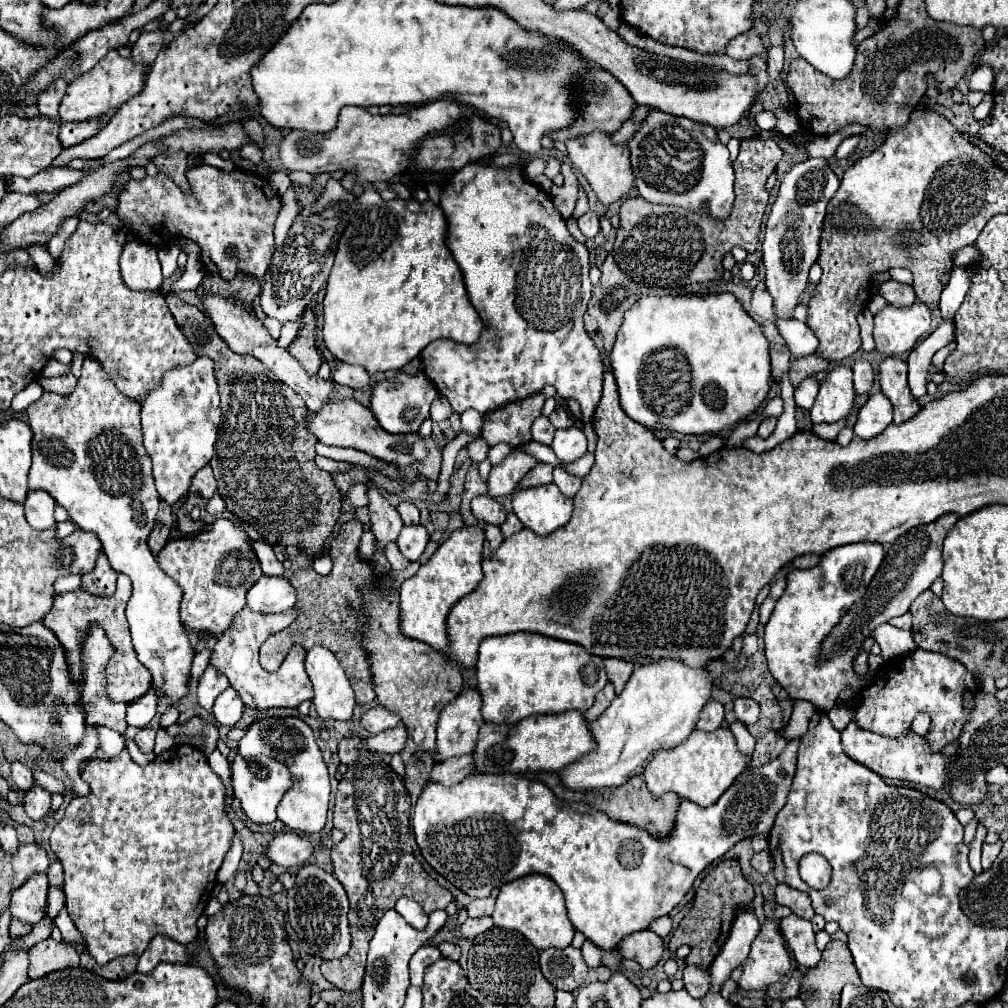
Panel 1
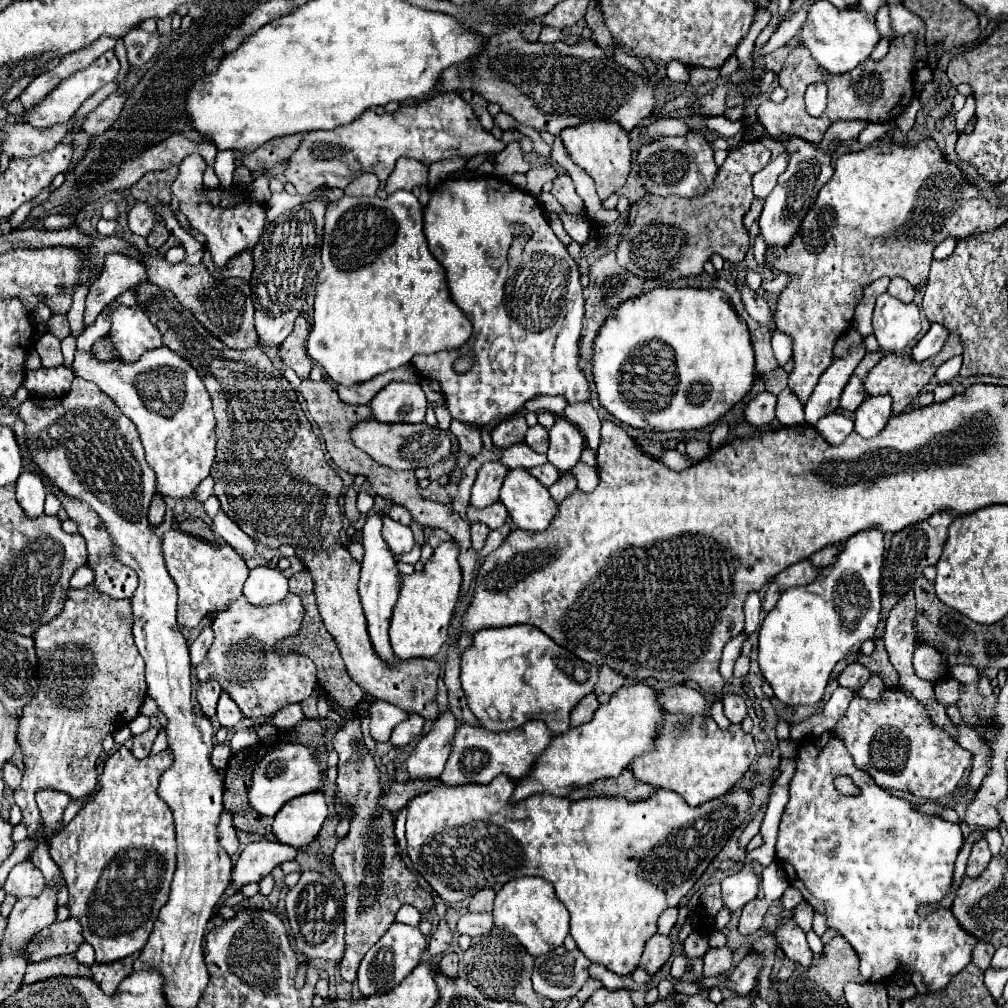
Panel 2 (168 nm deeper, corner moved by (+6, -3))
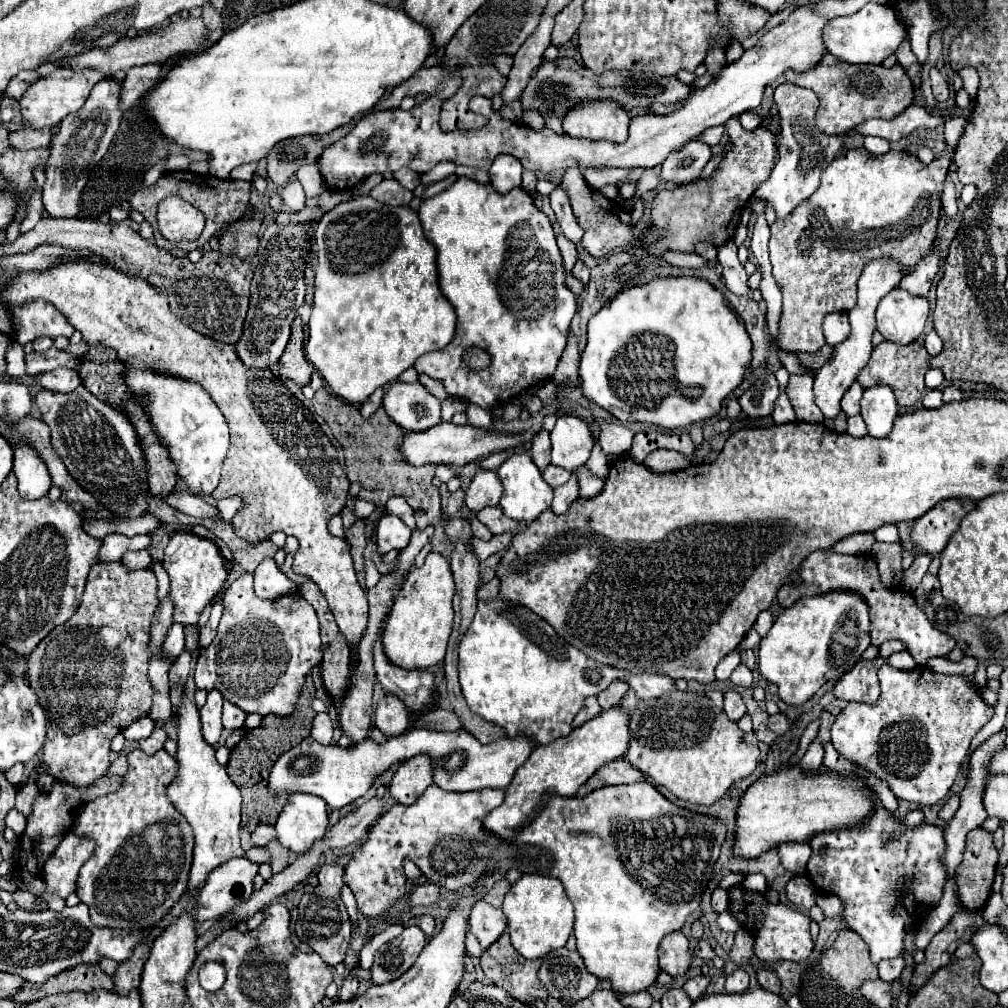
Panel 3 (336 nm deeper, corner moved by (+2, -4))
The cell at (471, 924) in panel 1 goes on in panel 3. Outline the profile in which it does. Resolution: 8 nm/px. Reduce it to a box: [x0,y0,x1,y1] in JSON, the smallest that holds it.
[470,901,506,949]

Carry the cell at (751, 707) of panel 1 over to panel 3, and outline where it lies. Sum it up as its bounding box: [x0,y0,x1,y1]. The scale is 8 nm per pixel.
[724,691,746,721]

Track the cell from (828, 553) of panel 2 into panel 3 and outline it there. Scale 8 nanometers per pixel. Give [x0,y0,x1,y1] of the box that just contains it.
[832,533,876,555]

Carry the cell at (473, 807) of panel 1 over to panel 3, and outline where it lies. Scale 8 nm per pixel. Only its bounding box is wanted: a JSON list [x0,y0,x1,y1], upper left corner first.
[344,781,726,995]

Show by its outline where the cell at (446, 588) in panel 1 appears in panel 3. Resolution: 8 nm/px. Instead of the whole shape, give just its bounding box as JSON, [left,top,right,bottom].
[382,553,454,669]

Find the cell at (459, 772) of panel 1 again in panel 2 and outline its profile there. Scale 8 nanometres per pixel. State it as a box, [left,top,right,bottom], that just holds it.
[380,778,438,812]

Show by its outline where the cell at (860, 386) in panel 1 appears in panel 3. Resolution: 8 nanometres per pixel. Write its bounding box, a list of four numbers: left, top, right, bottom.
[842,383,864,415]

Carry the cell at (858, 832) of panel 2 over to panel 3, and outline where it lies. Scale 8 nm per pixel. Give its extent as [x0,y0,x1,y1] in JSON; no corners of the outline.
[808,801,946,963]

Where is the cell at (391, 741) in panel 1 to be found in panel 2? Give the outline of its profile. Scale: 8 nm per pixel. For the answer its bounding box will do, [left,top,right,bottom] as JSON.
[390,714,424,746]

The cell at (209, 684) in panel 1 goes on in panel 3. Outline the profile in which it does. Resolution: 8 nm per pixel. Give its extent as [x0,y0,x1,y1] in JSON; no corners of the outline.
[200,689,222,745]

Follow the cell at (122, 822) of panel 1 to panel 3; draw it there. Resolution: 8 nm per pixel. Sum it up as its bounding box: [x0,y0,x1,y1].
[74,749,194,927]

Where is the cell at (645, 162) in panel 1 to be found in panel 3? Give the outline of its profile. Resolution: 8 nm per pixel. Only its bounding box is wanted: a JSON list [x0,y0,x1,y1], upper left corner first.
[660,141,710,183]

